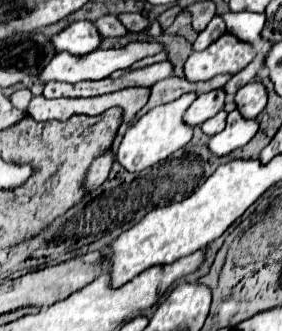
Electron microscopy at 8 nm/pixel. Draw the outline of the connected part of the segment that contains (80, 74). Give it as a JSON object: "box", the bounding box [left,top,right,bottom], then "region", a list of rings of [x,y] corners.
{"box":[39,40,165,82],"region":[[[131,40],[127,46],[121,48],[111,48],[111,50],[93,50],[87,56],[71,56],[69,52],[59,52],[57,56],[53,56],[53,60],[49,62],[49,66],[45,66],[39,72],[39,80],[41,82],[51,82],[51,80],[59,80],[59,82],[83,82],[83,80],[101,80],[107,78],[111,72],[121,70],[121,68],[129,68],[133,62],[157,54],[161,52],[165,46],[157,40]]]}

